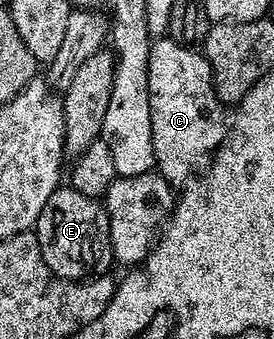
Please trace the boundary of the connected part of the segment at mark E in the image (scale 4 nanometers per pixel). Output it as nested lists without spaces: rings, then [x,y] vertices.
[[[70,185],[59,186],[49,201],[45,201],[45,209],[41,209],[33,232],[45,265],[58,279],[82,281],[102,275],[108,270],[107,266],[112,266],[106,206],[98,199],[85,197],[85,193],[77,193]]]

